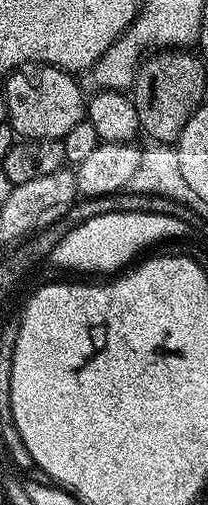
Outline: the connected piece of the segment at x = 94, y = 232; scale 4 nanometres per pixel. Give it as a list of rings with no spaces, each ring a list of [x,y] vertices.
[[[104,213],[100,217],[92,217],[92,221],[84,221],[79,227],[74,227],[72,233],[68,233],[68,237],[64,237],[60,245],[56,245],[48,259],[51,264],[54,262],[66,271],[118,273],[127,266],[125,263],[129,259],[137,260],[145,247],[162,243],[165,239],[182,239],[190,230],[191,224],[176,217],[160,217],[156,213]]]

